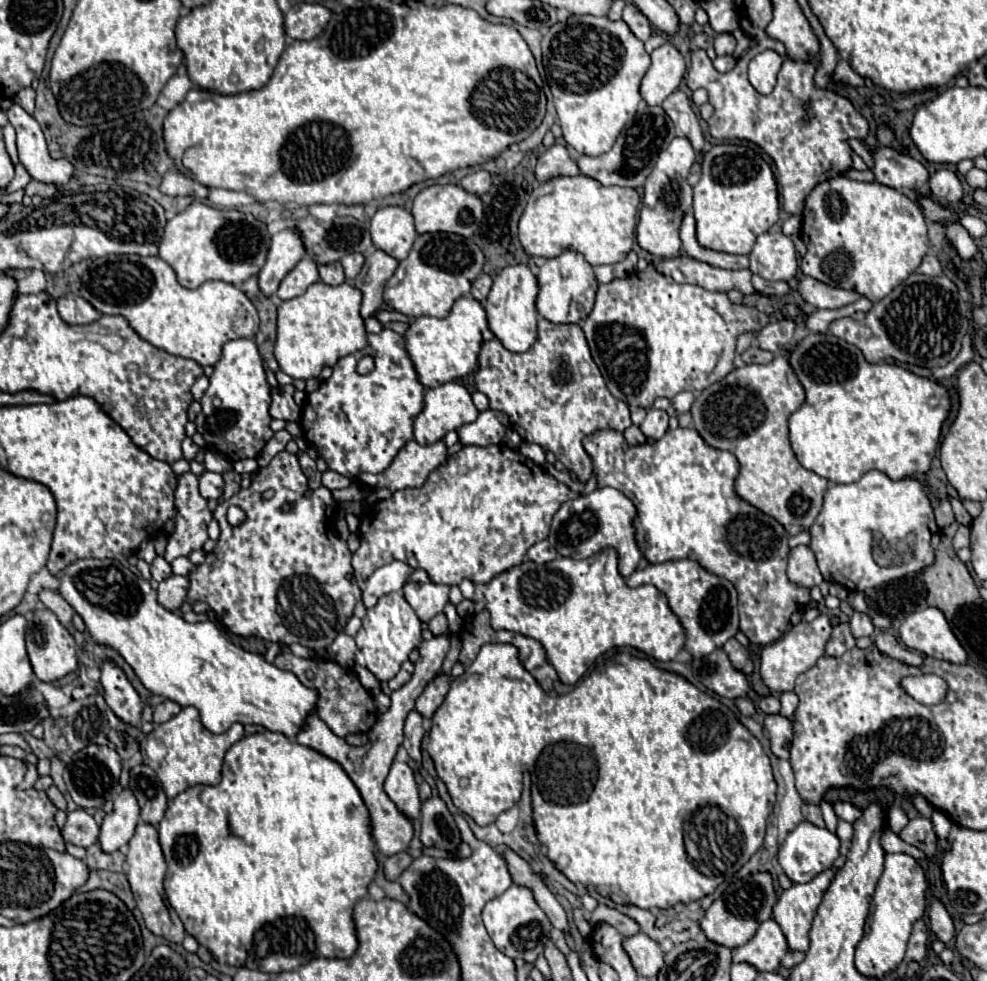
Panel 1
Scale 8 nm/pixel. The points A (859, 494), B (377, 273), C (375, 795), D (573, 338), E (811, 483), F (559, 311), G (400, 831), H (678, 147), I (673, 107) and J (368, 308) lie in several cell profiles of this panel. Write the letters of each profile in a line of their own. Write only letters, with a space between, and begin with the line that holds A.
A
B J
C G
D
E
F
H
I

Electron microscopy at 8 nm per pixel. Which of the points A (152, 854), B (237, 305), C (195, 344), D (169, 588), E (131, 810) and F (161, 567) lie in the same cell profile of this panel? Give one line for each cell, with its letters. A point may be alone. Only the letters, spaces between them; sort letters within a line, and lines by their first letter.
A
B C
D
E
F

